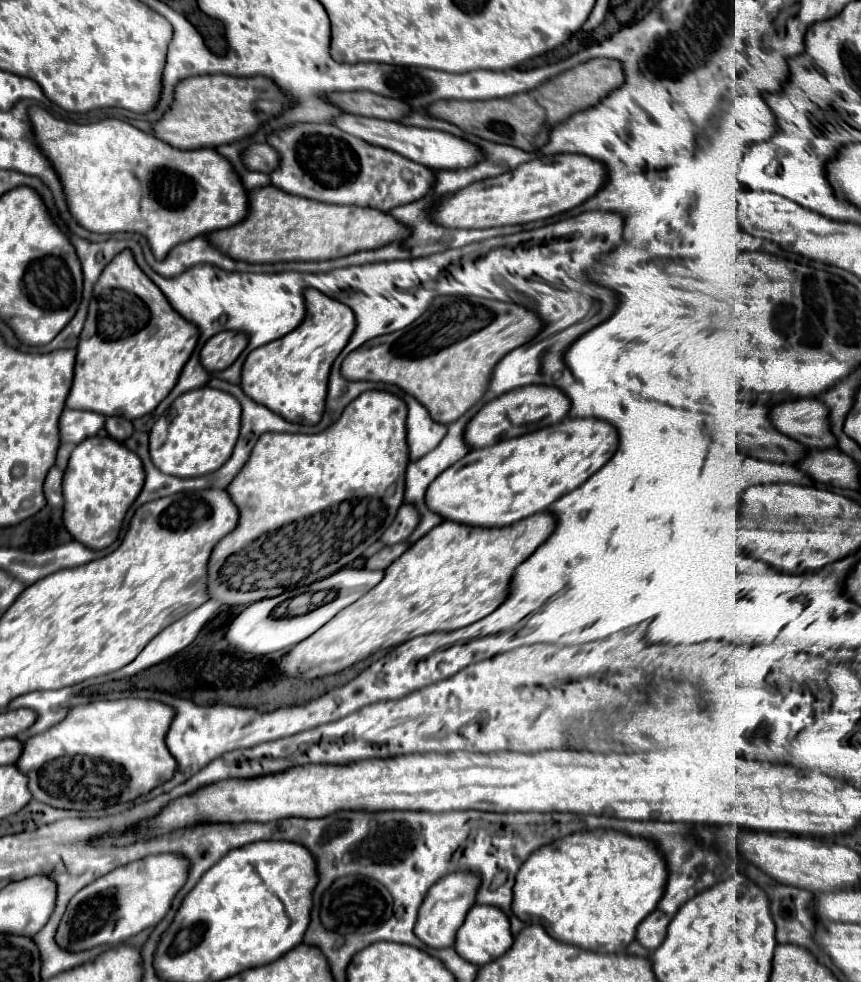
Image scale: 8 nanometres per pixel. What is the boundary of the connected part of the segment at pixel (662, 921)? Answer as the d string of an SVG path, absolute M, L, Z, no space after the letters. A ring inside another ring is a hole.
M655 909L647 919L641 921L641 925L637 927L637 941L649 949L649 951L655 951L663 939L665 939L665 933L667 933L667 925L669 925L671 917L665 915L663 911Z

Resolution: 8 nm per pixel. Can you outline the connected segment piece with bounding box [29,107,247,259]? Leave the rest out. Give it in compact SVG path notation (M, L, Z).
M41 107L29 109L29 123L33 127L35 145L47 157L59 177L69 213L87 231L141 233L147 237L155 259L163 259L177 243L209 231L231 227L247 213L247 191L229 161L223 159L215 149L181 151L119 119L77 125L55 119Z

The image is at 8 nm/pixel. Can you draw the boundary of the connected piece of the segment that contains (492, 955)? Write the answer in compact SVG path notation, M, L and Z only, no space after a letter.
M473 905L457 931L455 951L473 965L501 957L513 943L507 915L491 905Z

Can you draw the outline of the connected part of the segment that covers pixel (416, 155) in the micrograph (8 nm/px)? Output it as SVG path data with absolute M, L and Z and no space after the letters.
M343 113L339 119L333 119L333 125L371 143L377 147L385 147L389 151L395 151L415 163L421 163L433 171L437 169L461 169L461 167L471 167L481 159L481 153L475 145L453 137L443 131L429 131L429 129L419 129L419 127L407 127L395 121L385 121L385 119L375 119L375 117L361 117L361 115L349 115Z

